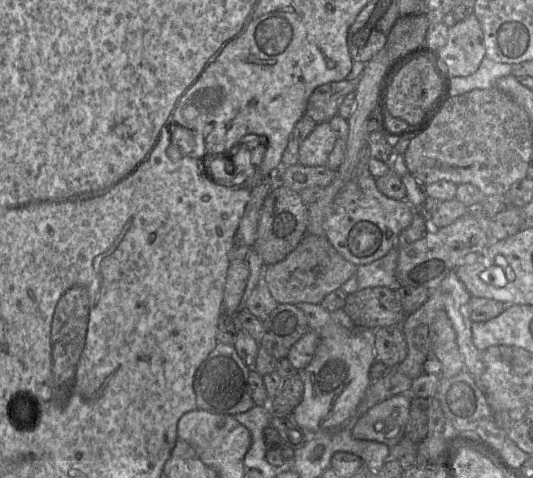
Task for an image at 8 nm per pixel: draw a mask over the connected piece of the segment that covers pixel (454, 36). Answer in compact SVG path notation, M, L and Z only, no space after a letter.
M476 16L452 24L445 46L438 51L451 77L475 73L485 58L483 31Z

